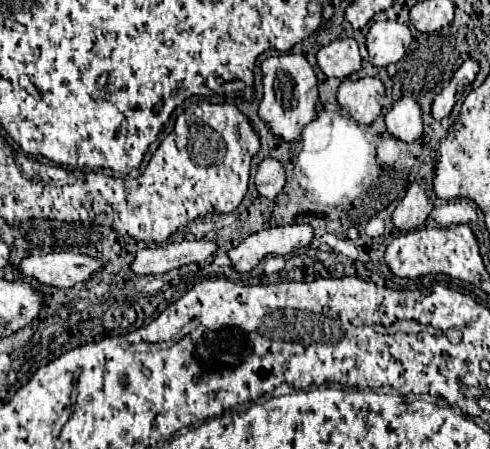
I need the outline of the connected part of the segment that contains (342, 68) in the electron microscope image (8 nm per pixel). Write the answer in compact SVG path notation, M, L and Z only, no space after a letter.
M337 38L317 52L317 64L327 76L345 78L361 68L359 46L353 38Z

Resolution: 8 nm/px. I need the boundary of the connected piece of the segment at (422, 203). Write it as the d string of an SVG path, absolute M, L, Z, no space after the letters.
M411 184L405 198L397 204L397 208L391 216L391 222L399 232L409 232L409 230L423 226L425 220L429 218L431 210L433 210L433 204L427 198L425 188Z

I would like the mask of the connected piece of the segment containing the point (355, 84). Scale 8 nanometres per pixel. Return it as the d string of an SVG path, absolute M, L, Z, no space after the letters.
M379 78L343 80L337 90L337 102L361 124L371 124L381 114L379 100L385 98L385 86Z

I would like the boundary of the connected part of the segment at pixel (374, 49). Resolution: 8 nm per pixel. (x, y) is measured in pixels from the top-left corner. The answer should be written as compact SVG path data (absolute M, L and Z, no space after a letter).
M391 20L373 22L365 40L369 62L379 68L385 68L387 64L395 64L405 56L411 42L413 36L405 24Z

